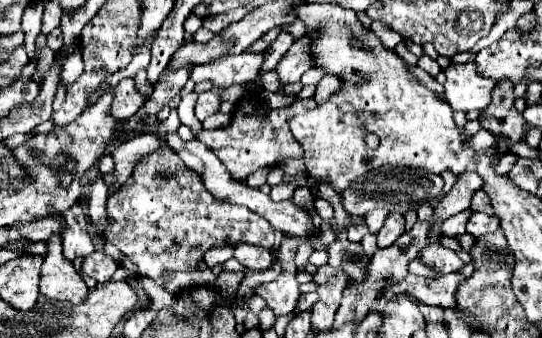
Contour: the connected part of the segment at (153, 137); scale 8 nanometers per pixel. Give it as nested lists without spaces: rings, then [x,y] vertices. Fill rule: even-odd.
[[[144,133],[144,135],[136,135],[136,137],[130,137],[128,141],[124,141],[122,145],[118,145],[114,151],[112,151],[112,159],[116,163],[114,171],[118,175],[118,181],[114,185],[114,191],[126,183],[130,171],[134,169],[134,165],[144,159],[146,155],[158,151],[160,147],[166,145],[166,139],[158,137],[156,133]]]

